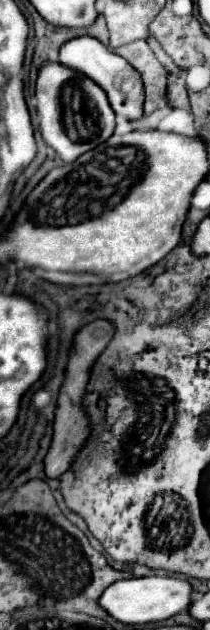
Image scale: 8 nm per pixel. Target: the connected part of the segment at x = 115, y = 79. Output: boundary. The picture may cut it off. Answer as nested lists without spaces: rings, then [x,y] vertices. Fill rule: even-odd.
[[[81,36],[81,38],[75,38],[67,44],[63,44],[59,50],[59,62],[63,66],[71,66],[71,70],[85,74],[97,86],[101,86],[117,116],[123,116],[127,120],[139,120],[143,116],[145,92],[143,92],[143,80],[141,80],[139,72],[125,58],[117,56],[115,52],[109,52],[99,40],[95,40],[91,36]]]

